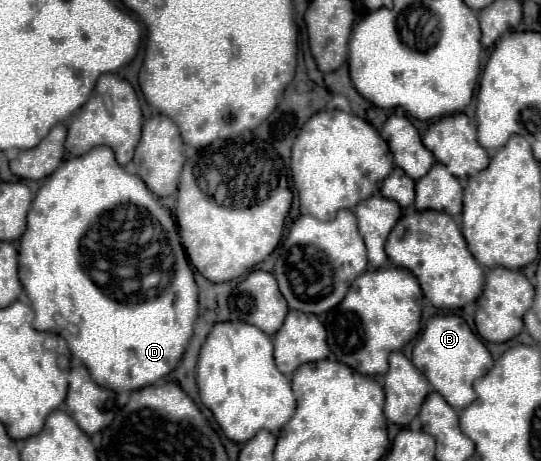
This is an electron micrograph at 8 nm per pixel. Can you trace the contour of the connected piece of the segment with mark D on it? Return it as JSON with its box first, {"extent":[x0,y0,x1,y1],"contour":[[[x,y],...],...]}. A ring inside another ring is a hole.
{"extent":[20,147,198,391],"contour":[[[94,147],[90,149],[86,155],[80,155],[80,157],[72,157],[72,159],[66,159],[46,181],[44,185],[38,189],[34,201],[32,201],[32,207],[28,211],[28,223],[26,223],[26,231],[20,239],[20,281],[26,295],[28,295],[28,301],[36,313],[36,319],[34,319],[34,329],[38,331],[55,331],[61,335],[67,342],[68,349],[72,355],[76,355],[90,371],[90,375],[94,377],[94,381],[98,381],[98,385],[106,385],[108,389],[114,389],[114,391],[134,391],[134,389],[142,389],[142,385],[152,385],[156,383],[160,377],[168,375],[180,361],[190,337],[192,337],[192,329],[194,329],[194,321],[198,317],[198,287],[194,283],[194,275],[192,275],[192,269],[188,265],[188,259],[186,259],[186,253],[180,245],[180,239],[178,239],[178,233],[176,233],[176,223],[174,219],[170,217],[170,211],[164,209],[158,201],[158,197],[154,197],[154,193],[150,193],[150,189],[146,189],[144,181],[138,177],[138,175],[132,175],[128,171],[124,171],[116,157],[114,157],[114,151],[110,147]],[[124,257],[124,259],[136,259],[140,263],[148,263],[148,267],[154,267],[154,263],[160,263],[160,281],[158,281],[158,297],[142,297],[140,293],[134,295],[134,297],[110,297],[108,293],[104,293],[104,289],[94,283],[92,279],[92,271],[108,271],[106,267],[110,267],[110,261],[112,259],[118,259]]]}

